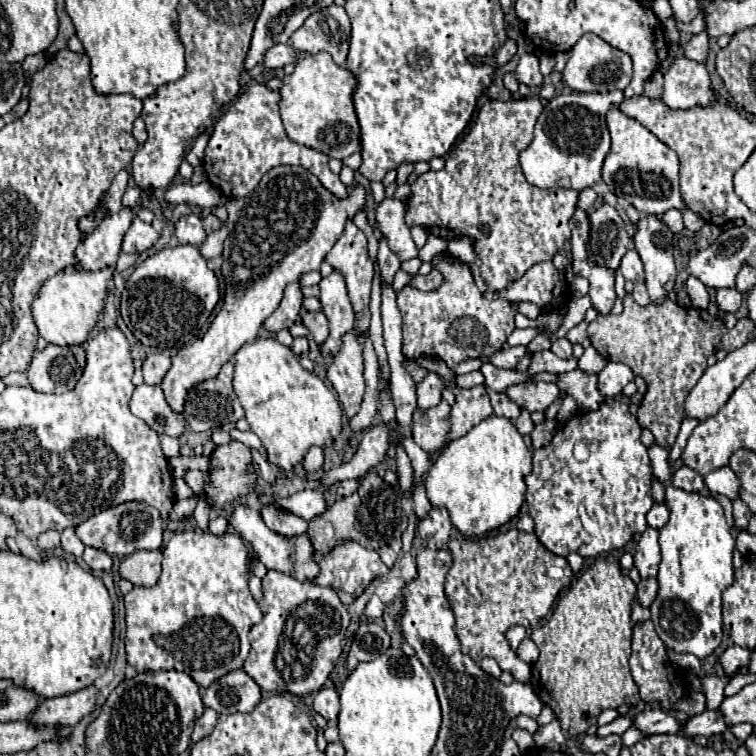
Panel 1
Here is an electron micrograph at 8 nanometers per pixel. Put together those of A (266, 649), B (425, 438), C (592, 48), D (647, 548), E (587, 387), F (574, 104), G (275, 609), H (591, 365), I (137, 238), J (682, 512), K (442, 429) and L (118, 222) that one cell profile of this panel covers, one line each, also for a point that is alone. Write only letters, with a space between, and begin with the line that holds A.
A G
B K
C
D
E
F
H
I
J
L

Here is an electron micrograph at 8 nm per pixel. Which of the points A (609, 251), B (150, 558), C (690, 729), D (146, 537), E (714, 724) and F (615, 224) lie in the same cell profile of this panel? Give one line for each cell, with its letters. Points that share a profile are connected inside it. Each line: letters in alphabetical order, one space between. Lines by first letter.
A F
B
C E
D

